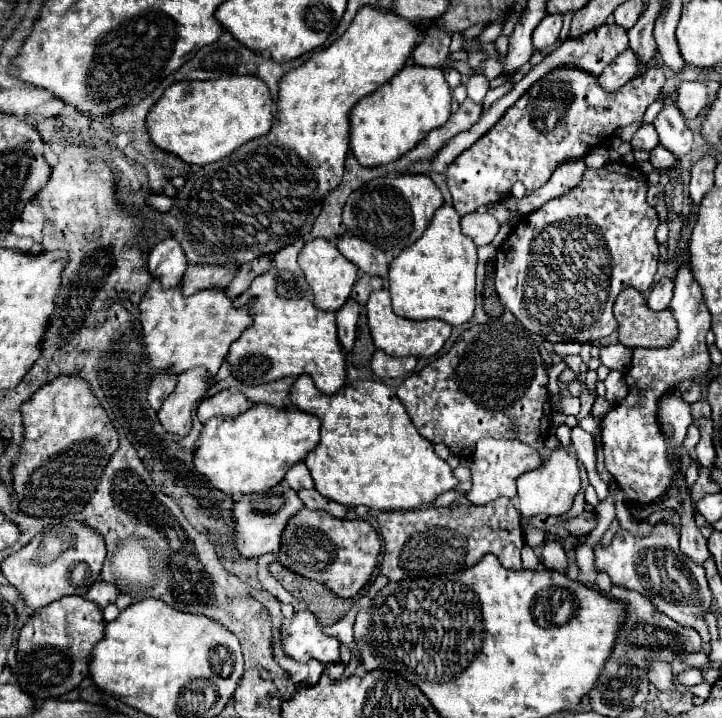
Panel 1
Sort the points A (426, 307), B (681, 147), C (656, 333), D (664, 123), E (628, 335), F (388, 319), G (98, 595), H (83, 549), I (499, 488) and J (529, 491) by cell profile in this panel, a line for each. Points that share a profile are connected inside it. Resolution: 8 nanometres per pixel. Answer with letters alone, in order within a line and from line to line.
A
B D
C E
F
G
H
I
J

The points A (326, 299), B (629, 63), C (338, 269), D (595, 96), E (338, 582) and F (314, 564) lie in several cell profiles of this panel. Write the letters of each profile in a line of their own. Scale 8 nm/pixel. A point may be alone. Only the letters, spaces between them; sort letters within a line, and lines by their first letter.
A C
B
D
E F

